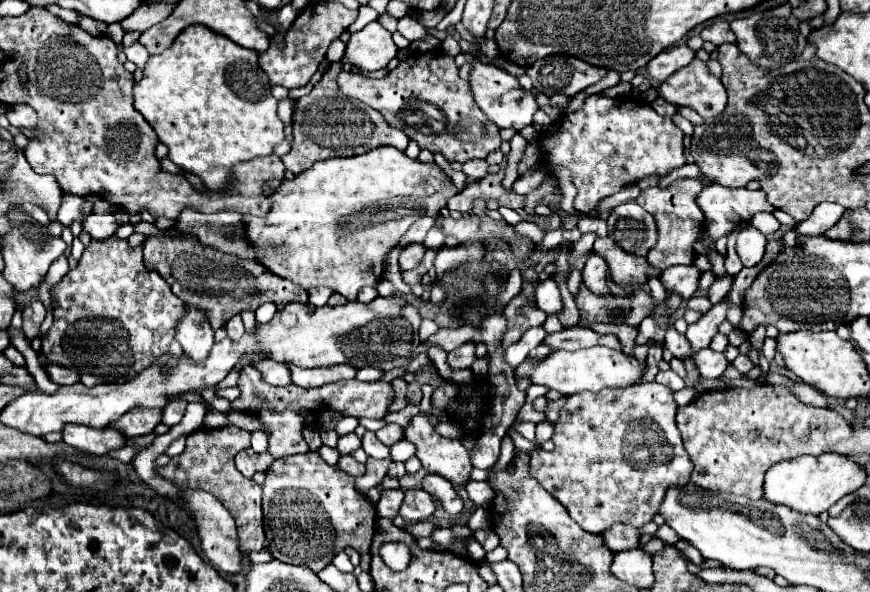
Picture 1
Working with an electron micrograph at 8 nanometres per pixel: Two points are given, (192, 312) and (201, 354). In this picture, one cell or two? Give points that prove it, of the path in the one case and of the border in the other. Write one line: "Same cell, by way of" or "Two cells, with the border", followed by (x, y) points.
Same cell, by way of (190, 333)

